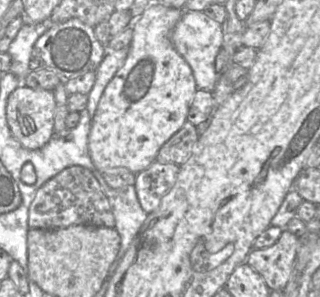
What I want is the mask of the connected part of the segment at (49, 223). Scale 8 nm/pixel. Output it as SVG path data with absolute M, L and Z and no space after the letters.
M82 166L68 167L44 183L29 206L29 229L52 230L71 225L115 227L115 218L108 198L92 171Z

